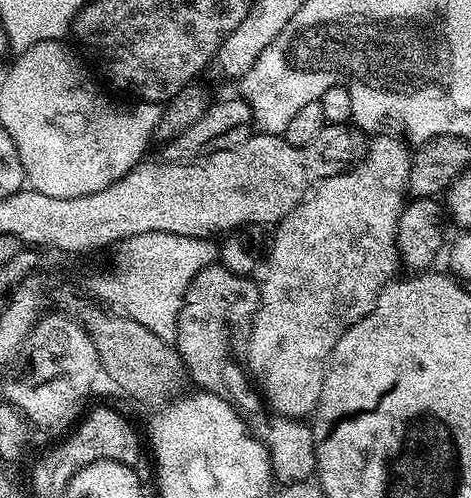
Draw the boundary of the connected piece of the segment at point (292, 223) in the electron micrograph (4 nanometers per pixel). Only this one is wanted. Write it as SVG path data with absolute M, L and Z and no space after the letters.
M385 134L382 138L377 138L368 143L367 153L360 162L344 170L341 174L336 174L323 182L317 183L315 189L292 210L288 216L276 223L277 235L273 238L273 251L269 254L269 271L265 274L265 283L262 281L259 286L259 301L257 303L257 314L253 318L253 331L247 337L249 343L249 366L253 369L255 377L261 381L259 386L263 393L264 401L268 409L274 415L281 415L287 418L304 419L309 416L313 409L317 408L316 401L318 395L323 392L325 383L325 371L329 358L333 354L333 349L337 341L343 336L343 332L354 326L364 314L372 310L377 302L379 292L398 273L399 255L397 253L397 221L401 211L407 205L407 191L409 190L409 169L412 168L411 150L404 146L397 138Z

